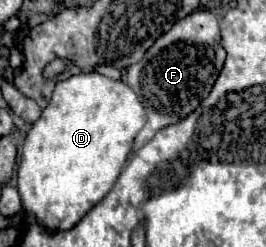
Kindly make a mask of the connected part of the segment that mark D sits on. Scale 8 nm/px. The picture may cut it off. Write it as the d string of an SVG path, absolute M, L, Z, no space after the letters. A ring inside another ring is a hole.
M98 72L76 74L56 84L52 100L42 110L42 116L32 124L18 168L18 194L22 206L48 230L70 230L80 218L90 212L110 190L120 170L128 160L128 152L140 128L146 122L146 112L138 96L126 88L124 82L110 80Z

